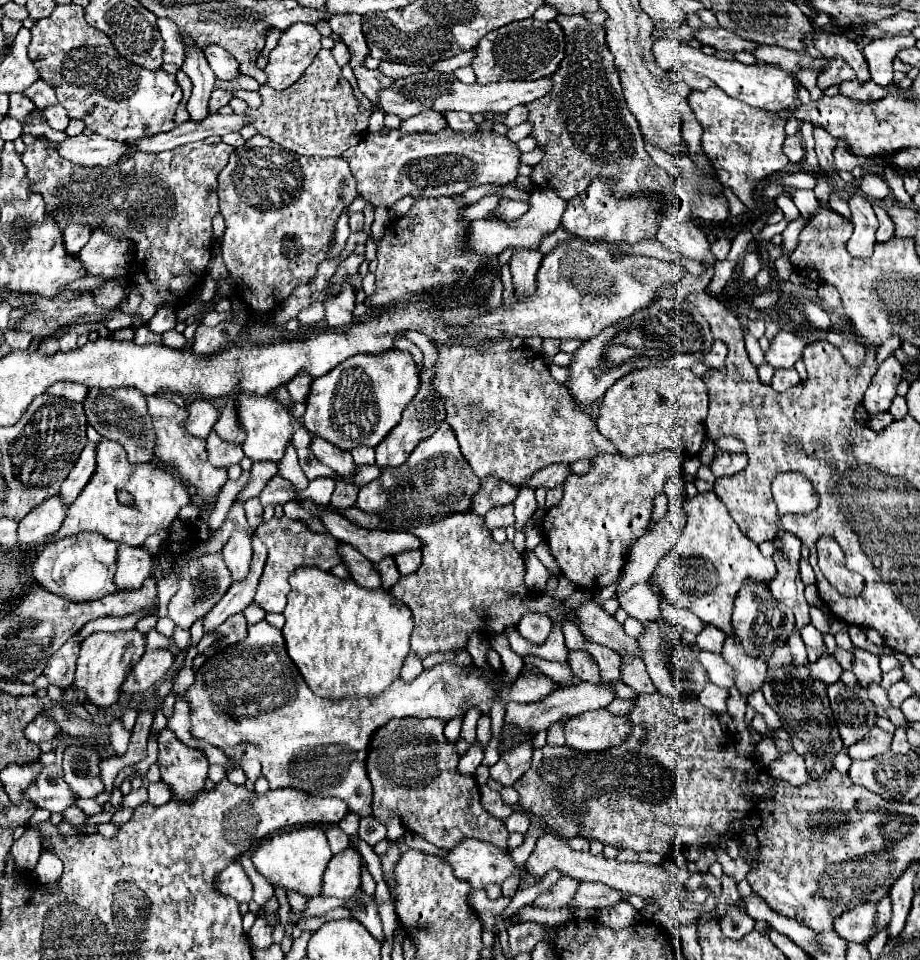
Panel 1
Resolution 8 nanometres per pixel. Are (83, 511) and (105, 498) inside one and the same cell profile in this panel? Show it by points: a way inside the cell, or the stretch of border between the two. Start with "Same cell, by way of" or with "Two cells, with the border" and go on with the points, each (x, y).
Same cell, by way of (95, 507)

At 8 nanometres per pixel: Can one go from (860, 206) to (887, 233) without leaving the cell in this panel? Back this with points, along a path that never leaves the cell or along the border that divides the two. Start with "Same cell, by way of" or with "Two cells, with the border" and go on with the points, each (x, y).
Two cells, with the border (873, 204), (873, 210), (876, 214), (879, 223), (878, 230), (875, 234), (877, 242)

